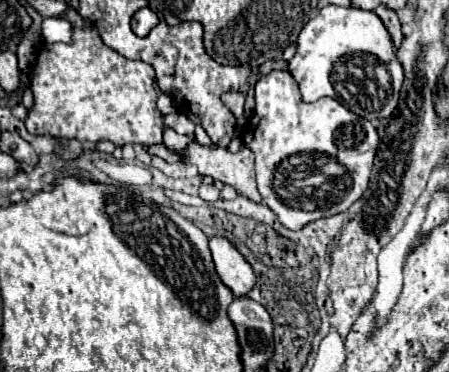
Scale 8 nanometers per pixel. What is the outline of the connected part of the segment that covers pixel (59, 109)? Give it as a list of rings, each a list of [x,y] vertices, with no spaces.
[[[88,23],[84,27],[72,27],[72,43],[44,43],[38,51],[36,65],[32,69],[30,89],[34,93],[34,105],[28,109],[26,129],[32,135],[52,135],[58,139],[78,139],[82,143],[112,141],[118,147],[124,145],[158,145],[164,141],[164,115],[158,111],[158,87],[154,67],[144,61],[132,61],[106,47],[100,39],[98,27]]]

